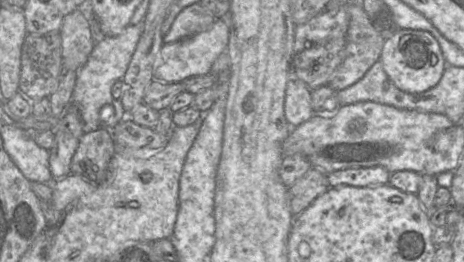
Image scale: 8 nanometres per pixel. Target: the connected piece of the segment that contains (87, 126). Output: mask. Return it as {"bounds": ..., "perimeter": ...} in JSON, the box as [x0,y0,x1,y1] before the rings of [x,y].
{"bounds":[71,21,143,133],"perimeter":[[[143,21],[134,26],[128,25],[117,36],[104,37],[101,41],[94,44],[87,62],[78,70],[71,105],[79,112],[84,133],[99,129],[112,130],[127,117],[121,101],[112,96],[111,90],[118,80],[123,80],[142,32]]]}

